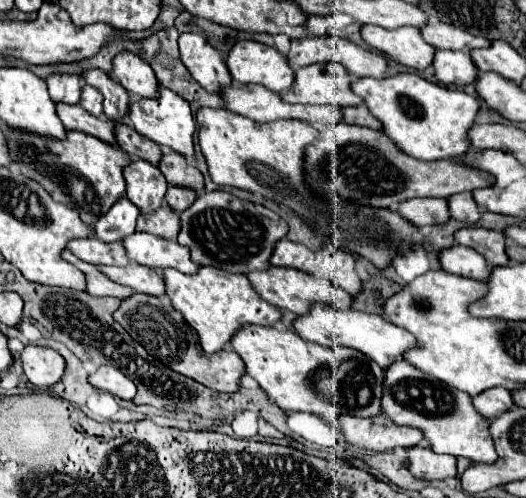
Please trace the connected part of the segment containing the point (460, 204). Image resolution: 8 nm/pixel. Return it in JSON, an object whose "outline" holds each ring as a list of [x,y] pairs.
{"outline":[[[461,192],[461,194],[453,194],[449,200],[449,214],[451,218],[465,222],[465,224],[475,224],[479,220],[479,210],[477,204],[471,196],[471,192]]]}

